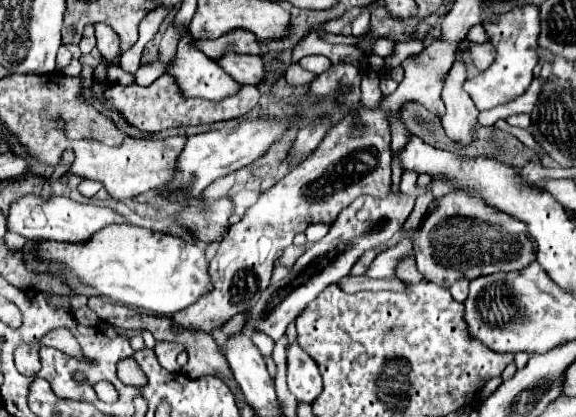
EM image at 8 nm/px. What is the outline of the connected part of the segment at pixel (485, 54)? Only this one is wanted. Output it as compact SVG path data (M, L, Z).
M470 43L470 59L476 65L476 69L484 71L494 61L494 47L488 43Z

